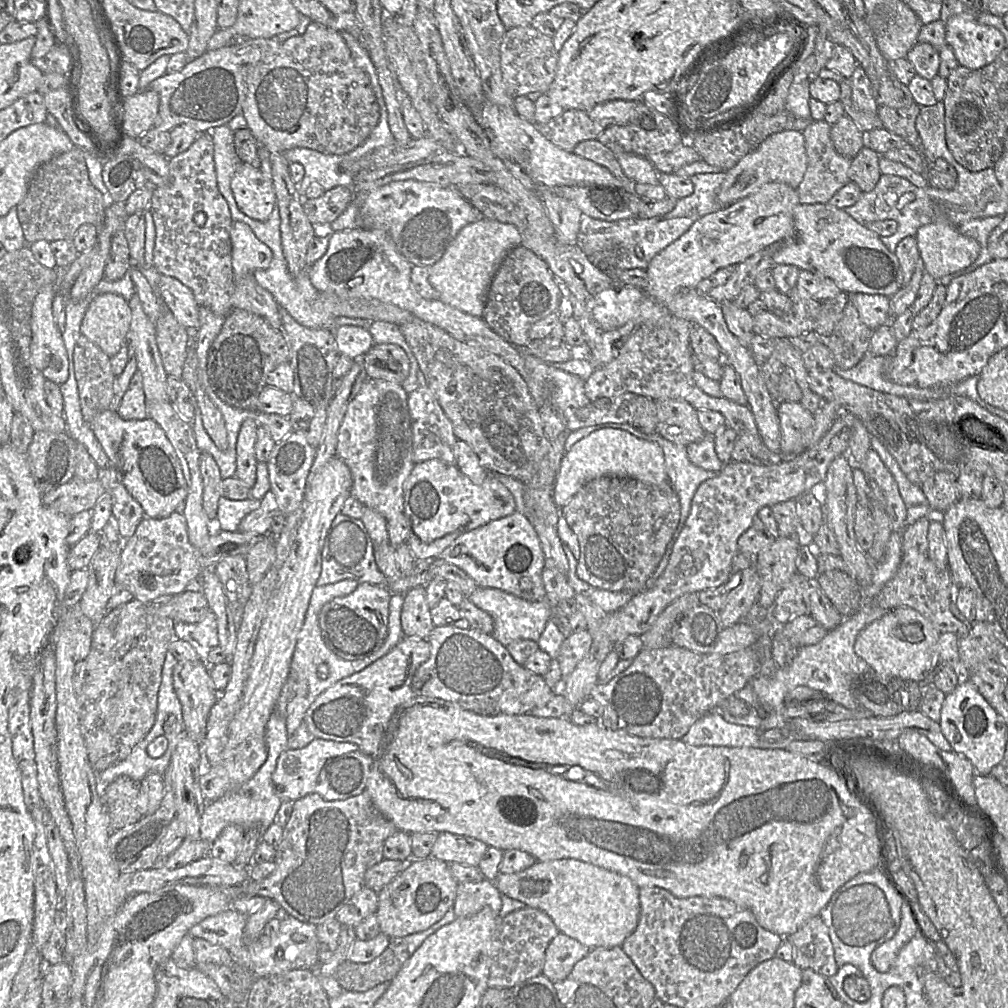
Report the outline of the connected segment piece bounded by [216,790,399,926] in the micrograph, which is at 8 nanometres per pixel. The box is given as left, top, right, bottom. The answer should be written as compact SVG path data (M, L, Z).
M366 790L338 801L327 801L316 793L308 794L293 802L292 814L276 846L273 872L260 881L245 881L236 886L216 888L225 892L230 899L237 896L262 896L274 900L285 909L287 915L318 926L334 919L344 905L365 887L365 872L384 859L384 842L397 831L398 828L376 808Z

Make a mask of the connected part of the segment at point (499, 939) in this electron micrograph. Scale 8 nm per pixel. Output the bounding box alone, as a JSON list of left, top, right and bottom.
[487,906,559,989]

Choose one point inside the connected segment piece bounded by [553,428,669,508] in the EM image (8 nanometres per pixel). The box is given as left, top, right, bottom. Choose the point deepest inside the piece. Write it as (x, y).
(605, 452)

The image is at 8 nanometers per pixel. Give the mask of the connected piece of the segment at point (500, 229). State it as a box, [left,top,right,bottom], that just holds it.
[429,218,522,318]

